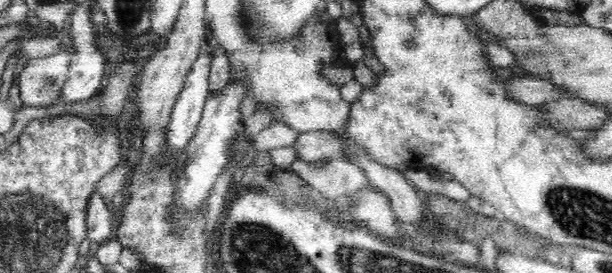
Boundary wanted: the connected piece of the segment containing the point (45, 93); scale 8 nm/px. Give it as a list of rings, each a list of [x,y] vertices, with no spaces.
[[[65,32],[57,54],[30,59],[16,82],[19,99],[24,105],[47,108],[60,102],[70,67],[70,53],[67,49],[71,44],[72,37],[69,32]]]

